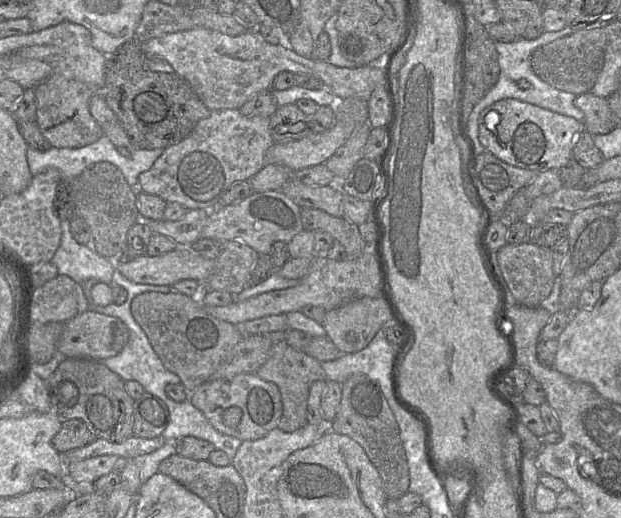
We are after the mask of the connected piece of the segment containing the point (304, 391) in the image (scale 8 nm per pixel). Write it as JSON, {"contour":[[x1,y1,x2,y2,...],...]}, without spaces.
{"contour":[[285,340,274,344,271,355,254,373,264,381,275,384,281,394,283,412,278,427,284,432,293,432,308,423,307,400,311,384,325,380,325,372,320,363,302,351,289,346]]}

